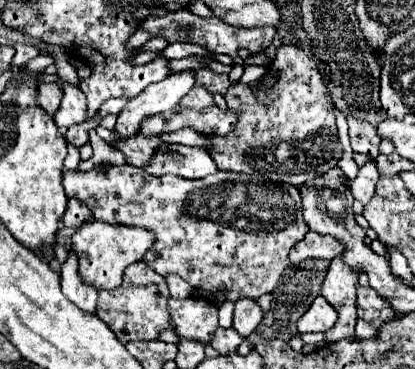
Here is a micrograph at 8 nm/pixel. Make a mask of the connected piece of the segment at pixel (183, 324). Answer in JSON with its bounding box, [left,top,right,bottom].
[168,295,218,343]

